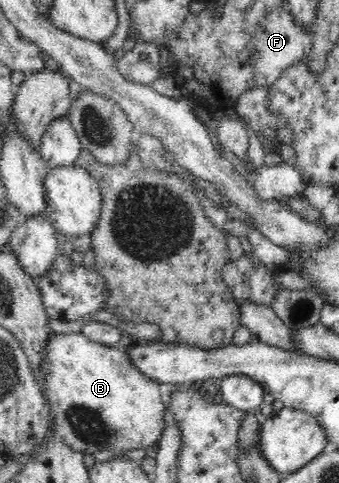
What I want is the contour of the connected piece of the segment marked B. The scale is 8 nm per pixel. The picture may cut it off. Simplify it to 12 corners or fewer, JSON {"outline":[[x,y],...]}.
{"outline":[[52,333],[52,438],[157,447],[165,390],[122,346]]}

